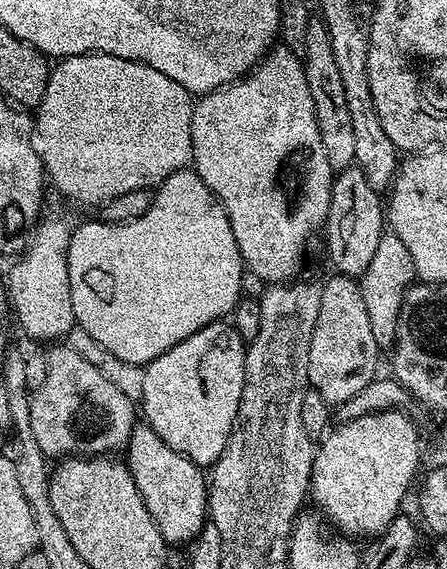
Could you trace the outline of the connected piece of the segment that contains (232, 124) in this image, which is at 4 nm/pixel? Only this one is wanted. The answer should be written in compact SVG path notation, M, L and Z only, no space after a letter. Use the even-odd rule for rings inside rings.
M275 46L267 55L241 79L218 88L212 92L202 93L193 104L193 122L191 123L191 164L193 171L209 186L209 190L219 199L229 224L233 226L233 236L237 238L237 250L241 250L241 258L246 271L257 274L268 285L290 282L300 275L303 268L303 251L311 240L315 231L322 229L327 223L329 202L331 201L331 181L333 170L329 166L329 158L325 158L325 146L321 146L321 130L317 130L317 114L313 110L313 94L309 94L309 82L305 82L305 70L301 56L284 46ZM287 163L295 164L295 176L299 179L299 189L295 192L295 201L290 204L283 188L279 185L279 175Z

